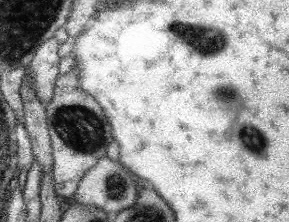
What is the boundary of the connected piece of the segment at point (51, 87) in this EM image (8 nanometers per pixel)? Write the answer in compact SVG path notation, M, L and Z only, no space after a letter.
M56 37L50 38L39 46L35 54L35 60L28 66L32 72L32 84L34 84L34 94L47 104L55 96L55 82L58 80L58 42Z

